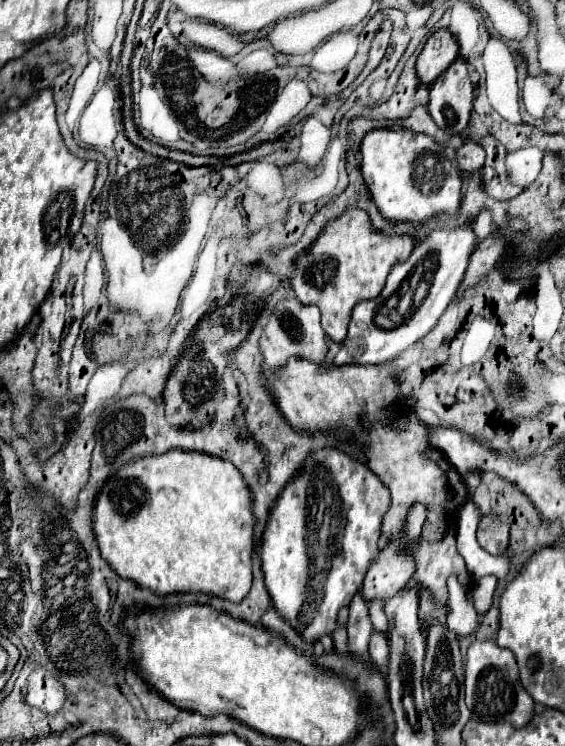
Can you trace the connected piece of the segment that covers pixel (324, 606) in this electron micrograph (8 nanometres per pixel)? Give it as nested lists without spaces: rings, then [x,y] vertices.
[[[321,450],[321,452],[311,454],[309,460],[307,460],[307,466],[301,470],[301,474],[283,490],[283,494],[275,502],[275,506],[271,510],[271,516],[269,516],[269,522],[267,522],[267,528],[265,528],[265,534],[263,534],[263,546],[261,546],[261,562],[263,562],[261,566],[263,566],[263,574],[265,574],[265,586],[269,590],[273,606],[279,610],[281,618],[285,622],[289,622],[291,628],[297,630],[303,640],[317,642],[321,636],[333,634],[333,630],[337,626],[339,610],[343,606],[349,606],[353,596],[361,590],[365,572],[367,572],[369,564],[375,560],[375,554],[379,552],[377,540],[381,536],[381,520],[383,520],[383,514],[387,512],[387,508],[389,508],[389,492],[383,486],[383,482],[379,480],[379,476],[375,476],[365,464],[353,464],[353,460],[347,454],[339,452],[339,450]]]

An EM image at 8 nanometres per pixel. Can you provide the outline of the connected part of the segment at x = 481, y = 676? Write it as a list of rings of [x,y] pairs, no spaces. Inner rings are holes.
[[[473,642],[467,650],[465,666],[465,702],[471,710],[471,718],[479,722],[509,722],[515,728],[523,728],[533,716],[535,702],[521,686],[517,674],[515,654],[507,648],[499,648],[495,642]]]

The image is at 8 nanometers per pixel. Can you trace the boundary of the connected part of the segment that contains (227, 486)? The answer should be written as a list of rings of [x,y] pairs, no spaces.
[[[169,450],[165,454],[137,458],[105,482],[95,502],[93,530],[101,556],[111,568],[119,576],[129,578],[159,596],[205,592],[231,602],[241,602],[249,594],[253,582],[251,554],[255,548],[255,516],[251,508],[251,490],[231,462],[201,452]]]

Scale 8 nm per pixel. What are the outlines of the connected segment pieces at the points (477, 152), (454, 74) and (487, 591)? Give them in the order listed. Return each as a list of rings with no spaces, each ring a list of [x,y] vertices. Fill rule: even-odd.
[[[467,140],[457,150],[457,164],[467,174],[481,170],[483,168],[483,160],[485,160],[485,150],[477,142],[473,142],[473,140]]]
[[[457,58],[431,86],[429,114],[447,134],[461,134],[471,118],[473,90],[467,62]]]
[[[483,576],[473,586],[473,592],[471,592],[473,594],[473,604],[475,604],[475,610],[479,614],[485,614],[491,608],[495,586],[497,586],[497,578],[495,576]]]

